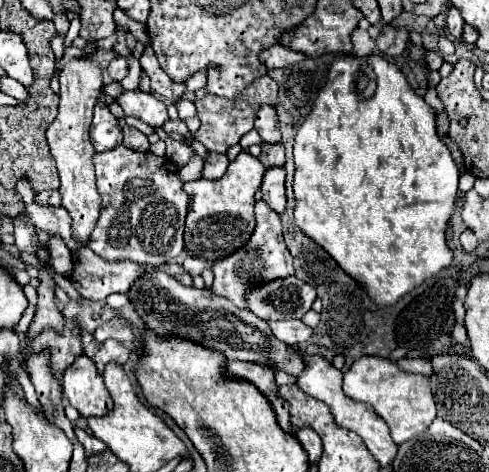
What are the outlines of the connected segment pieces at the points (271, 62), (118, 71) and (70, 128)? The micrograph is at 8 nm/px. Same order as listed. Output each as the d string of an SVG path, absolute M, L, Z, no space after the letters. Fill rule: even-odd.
M276 44L268 50L264 50L260 54L260 60L262 64L266 64L268 68L284 68L284 66L290 66L290 64L296 64L300 60L304 60L306 56L302 52L294 52L282 44Z
M114 58L112 62L110 62L110 66L108 66L108 74L110 74L110 78L112 80L124 80L126 78L126 74L128 74L128 62L126 62L126 58Z
M74 58L66 64L66 68L60 72L60 104L58 104L58 116L46 130L48 148L56 160L58 174L60 174L60 194L62 194L62 206L72 216L72 232L76 240L88 242L90 232L94 230L94 224L98 220L102 200L96 190L96 176L92 166L92 156L96 154L92 142L90 142L90 120L96 106L98 96L102 94L102 72L98 64L90 58Z

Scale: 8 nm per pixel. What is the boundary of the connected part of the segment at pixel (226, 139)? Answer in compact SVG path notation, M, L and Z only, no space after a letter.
M264 76L264 78L258 78L254 84L250 84L242 96L238 96L236 100L226 100L226 98L220 98L220 96L212 96L212 94L206 94L204 98L196 98L194 100L194 106L196 106L196 116L200 118L200 128L198 132L194 134L194 140L204 144L208 150L212 152L220 152L224 154L230 146L238 144L238 140L250 132L254 128L254 116L258 112L258 108L262 104L270 104L270 106L278 106L278 84Z

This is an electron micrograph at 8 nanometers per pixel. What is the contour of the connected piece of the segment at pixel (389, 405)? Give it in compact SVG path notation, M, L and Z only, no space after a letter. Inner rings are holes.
M362 356L344 374L344 394L356 402L370 404L374 412L384 418L390 428L392 440L402 444L430 426L436 418L436 404L430 390L430 380L422 374L402 372L392 360L382 356Z

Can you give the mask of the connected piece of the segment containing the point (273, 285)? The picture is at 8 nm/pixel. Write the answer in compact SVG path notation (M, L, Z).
M296 276L280 278L262 284L248 296L248 308L262 320L292 320L302 318L312 302L316 300L316 290L298 280Z

